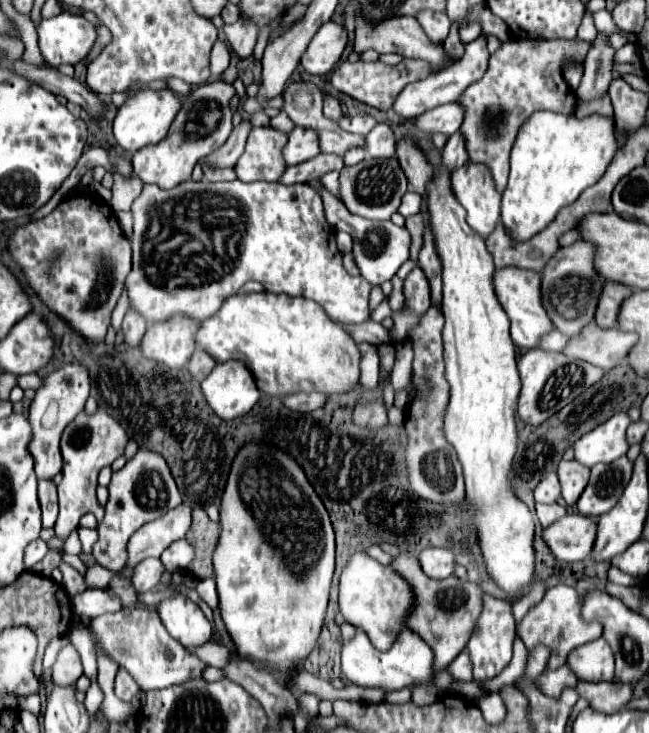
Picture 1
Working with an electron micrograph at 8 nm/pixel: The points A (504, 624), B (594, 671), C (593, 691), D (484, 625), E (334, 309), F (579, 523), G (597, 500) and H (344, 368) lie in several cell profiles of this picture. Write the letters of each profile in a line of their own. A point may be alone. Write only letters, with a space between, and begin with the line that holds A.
A D
B
C
E
F
G
H

